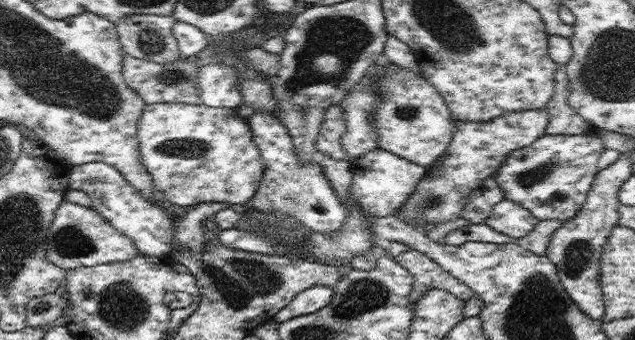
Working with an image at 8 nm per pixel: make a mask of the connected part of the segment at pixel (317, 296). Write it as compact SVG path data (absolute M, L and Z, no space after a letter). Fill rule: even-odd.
M316 285L300 291L279 313L276 313L273 319L279 324L299 317L300 315L309 315L323 309L333 297L334 288Z

